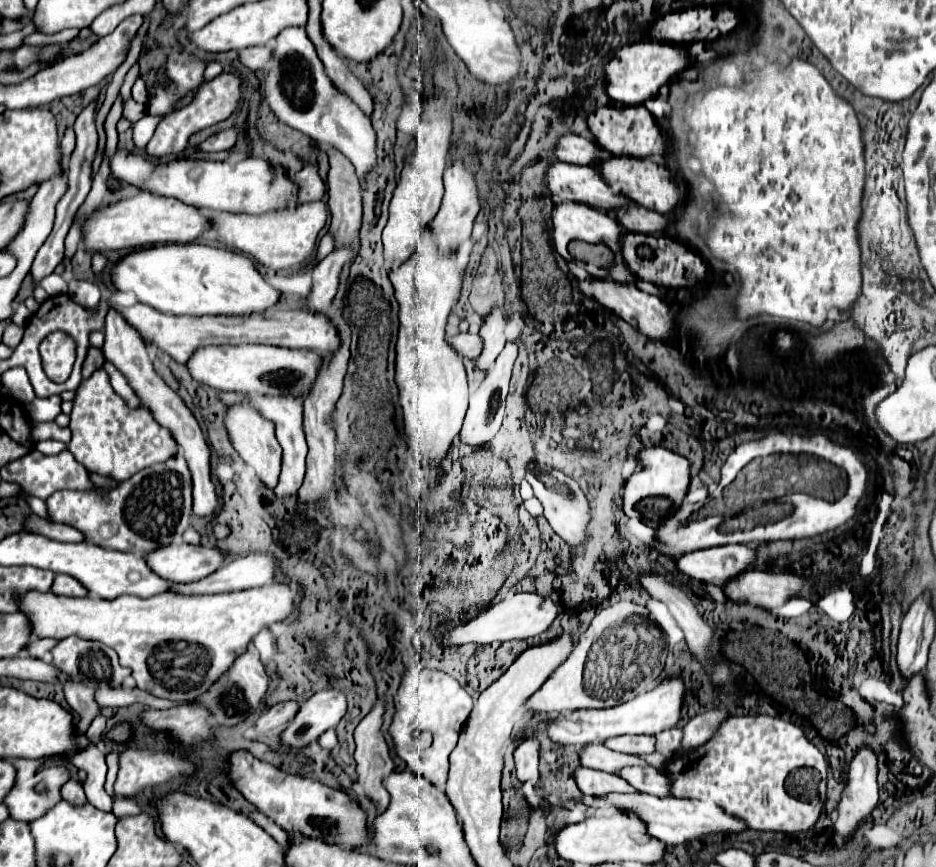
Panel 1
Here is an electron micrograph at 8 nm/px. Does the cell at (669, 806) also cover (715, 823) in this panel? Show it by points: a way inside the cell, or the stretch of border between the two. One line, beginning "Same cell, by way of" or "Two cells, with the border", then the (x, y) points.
Same cell, by way of (695, 819)

